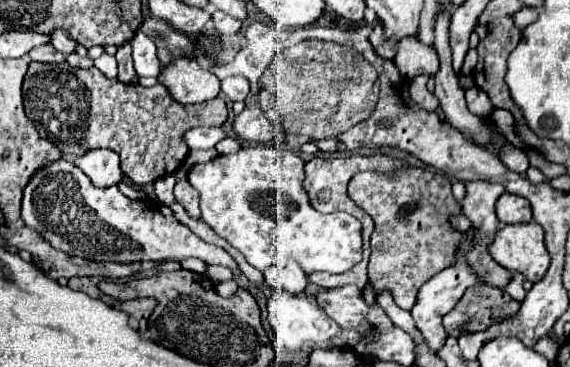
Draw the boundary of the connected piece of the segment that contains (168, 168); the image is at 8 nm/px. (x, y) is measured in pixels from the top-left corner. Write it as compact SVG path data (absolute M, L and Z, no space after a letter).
M31 62L23 78L23 100L25 114L39 130L39 134L51 138L51 142L55 142L55 146L59 146L63 154L67 154L67 158L75 158L99 146L111 148L121 156L121 172L135 184L149 184L161 176L175 174L187 156L187 144L183 142L183 134L197 126L221 127L228 117L226 104L221 98L205 104L179 104L167 94L167 90L163 90L161 84L155 84L151 88L143 88L141 84L123 84L117 78L107 78L99 74L95 66L91 66L89 70L81 70L71 68L67 62Z

